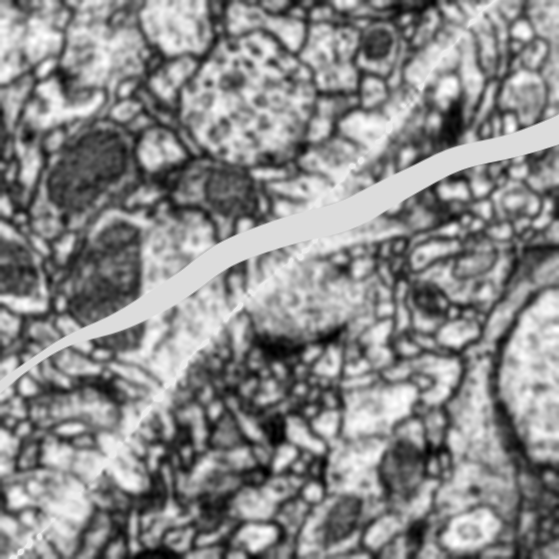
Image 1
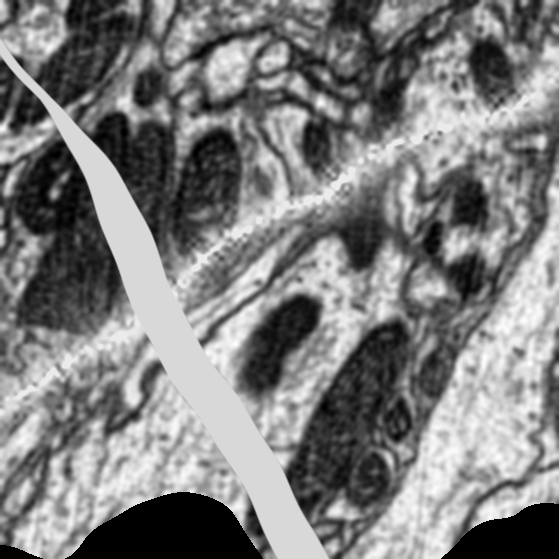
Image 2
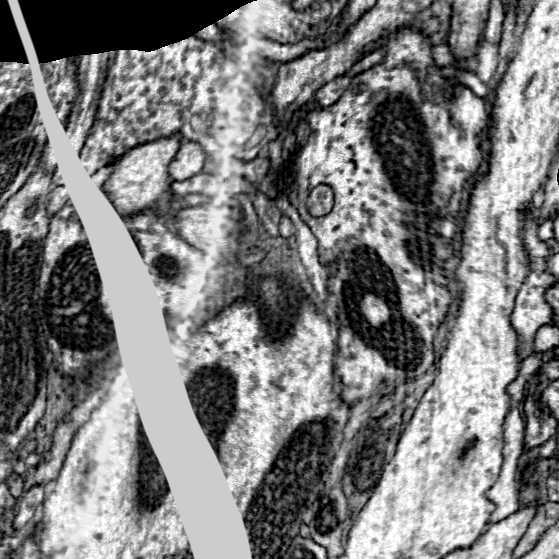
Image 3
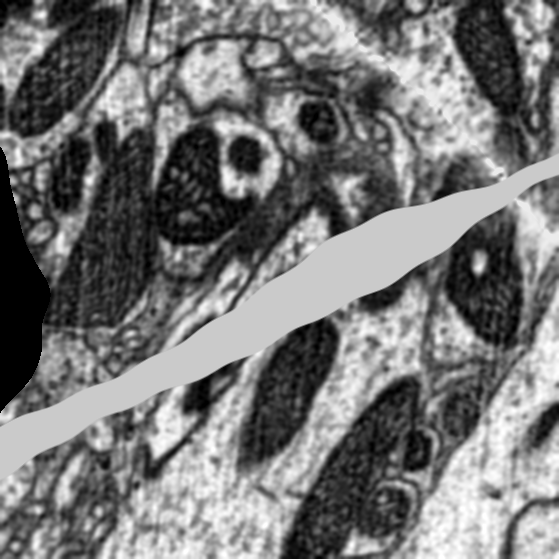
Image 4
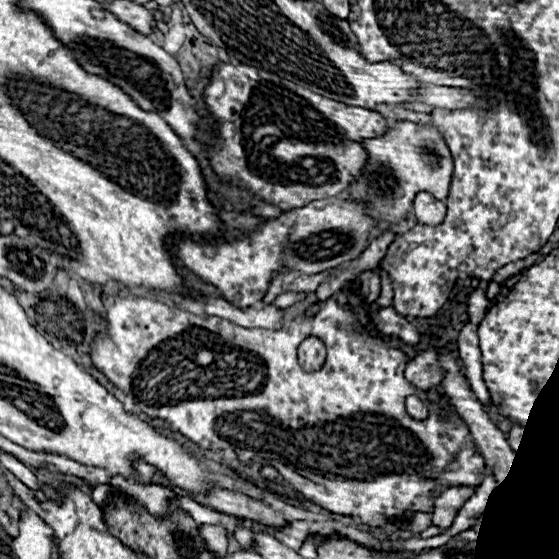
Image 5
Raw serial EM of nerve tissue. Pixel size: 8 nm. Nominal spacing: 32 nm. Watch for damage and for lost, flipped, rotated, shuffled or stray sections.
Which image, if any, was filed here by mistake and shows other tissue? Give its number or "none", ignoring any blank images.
1

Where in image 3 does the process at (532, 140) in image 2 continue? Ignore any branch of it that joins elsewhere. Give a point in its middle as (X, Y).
(447, 228)

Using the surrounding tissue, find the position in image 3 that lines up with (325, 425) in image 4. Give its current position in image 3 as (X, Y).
(243, 468)

